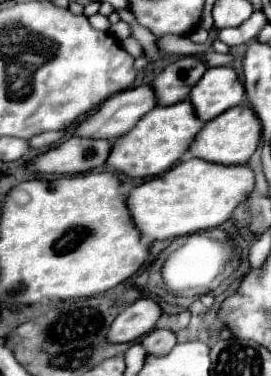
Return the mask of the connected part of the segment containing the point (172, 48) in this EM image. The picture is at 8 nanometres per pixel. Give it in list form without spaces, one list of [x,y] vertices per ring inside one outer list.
[[[217,29],[209,31],[209,39],[205,45],[195,45],[187,35],[183,35],[183,37],[161,37],[159,47],[169,55],[201,55],[203,51],[211,49],[213,35],[217,35]]]

